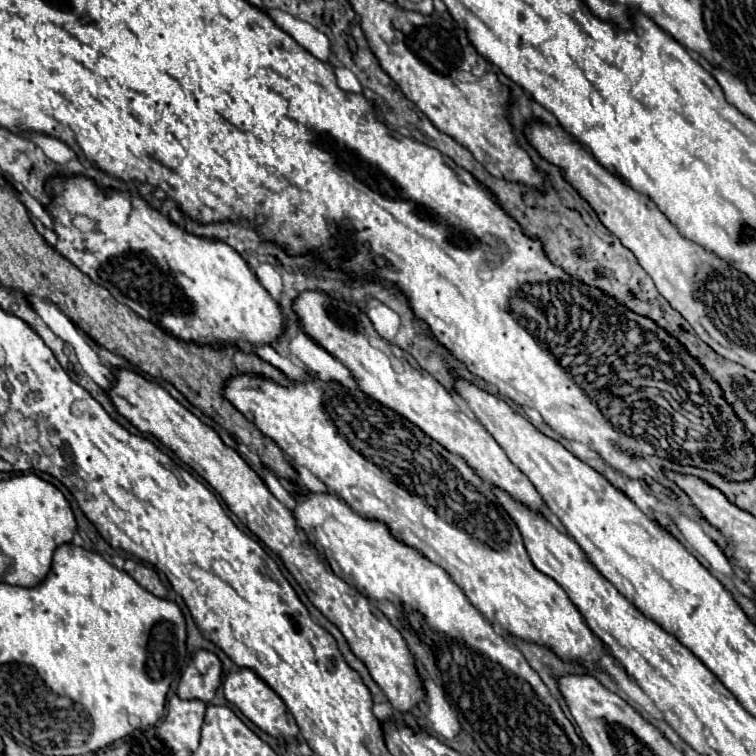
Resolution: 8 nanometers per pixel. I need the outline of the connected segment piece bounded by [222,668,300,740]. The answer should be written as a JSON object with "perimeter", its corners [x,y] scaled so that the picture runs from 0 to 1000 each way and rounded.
{"perimeter":[[[317,884],[312,889],[302,889],[294,910],[296,910],[299,926],[304,931],[310,931],[328,952],[333,952],[344,966],[354,968],[357,974],[376,976],[376,979],[386,979],[386,976],[392,976],[397,971],[394,958],[386,950],[386,944],[381,942],[381,937],[373,929],[373,923],[333,884]]]}

